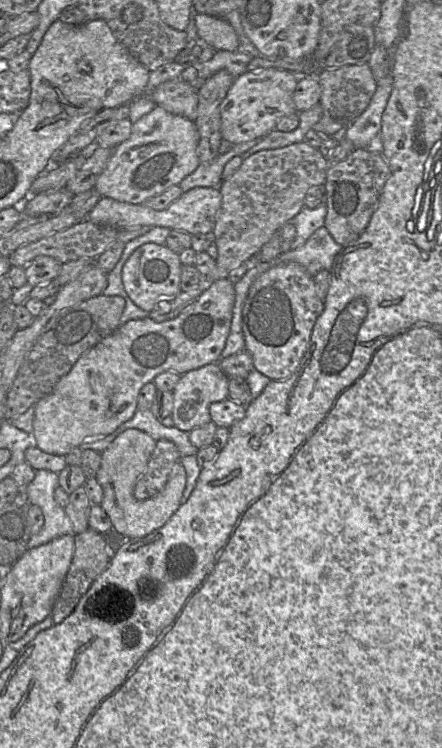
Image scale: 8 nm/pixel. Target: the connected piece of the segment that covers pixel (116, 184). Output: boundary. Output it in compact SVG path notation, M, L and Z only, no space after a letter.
M156 106L132 124L128 139L115 147L94 189L101 197L131 204L145 200L178 185L199 165L199 133L193 121Z

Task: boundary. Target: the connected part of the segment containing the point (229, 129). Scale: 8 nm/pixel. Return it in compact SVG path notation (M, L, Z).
M274 68L246 71L235 77L219 106L222 139L232 144L262 139L275 130L280 118L298 114L293 102L297 83L298 78L292 72Z

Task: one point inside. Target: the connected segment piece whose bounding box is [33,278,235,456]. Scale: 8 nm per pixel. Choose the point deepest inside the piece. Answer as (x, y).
(100, 392)

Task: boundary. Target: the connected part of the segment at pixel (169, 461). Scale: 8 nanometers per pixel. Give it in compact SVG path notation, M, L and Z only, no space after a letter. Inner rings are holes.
M156 441L147 467L135 485L135 497L138 500L146 500L159 494L164 489L174 464L180 462L181 457L172 441Z

